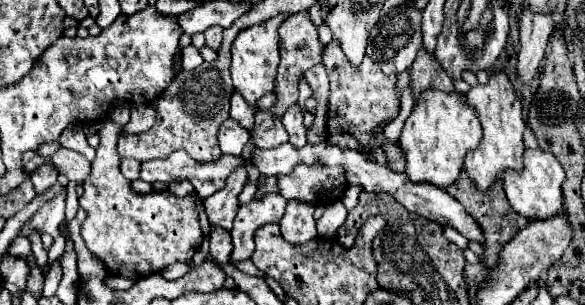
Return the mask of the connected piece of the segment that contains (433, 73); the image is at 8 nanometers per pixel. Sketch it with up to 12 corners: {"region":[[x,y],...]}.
{"region":[[420,48],[412,64],[414,100],[428,90],[454,92],[436,56]]}

